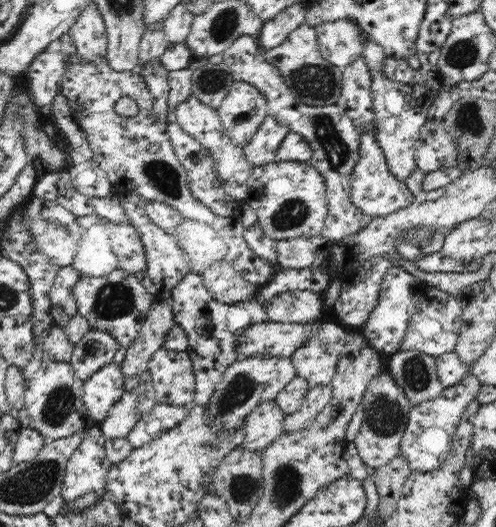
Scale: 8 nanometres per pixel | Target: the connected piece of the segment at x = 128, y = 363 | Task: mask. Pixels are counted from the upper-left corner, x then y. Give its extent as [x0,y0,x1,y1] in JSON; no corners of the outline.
[121,299,175,378]

